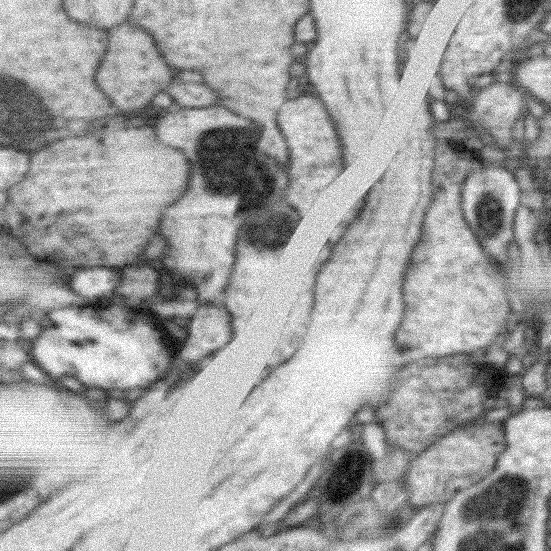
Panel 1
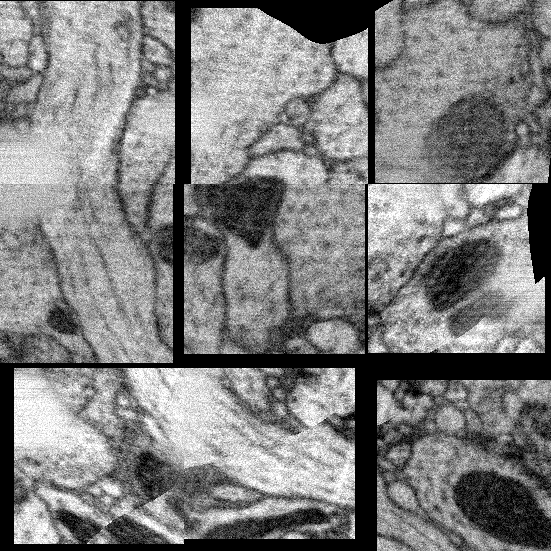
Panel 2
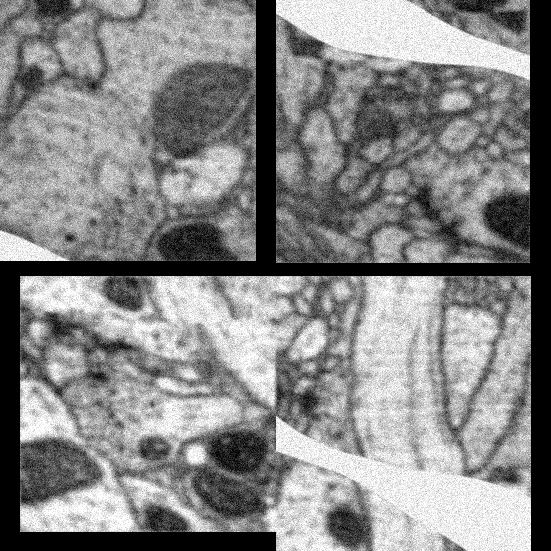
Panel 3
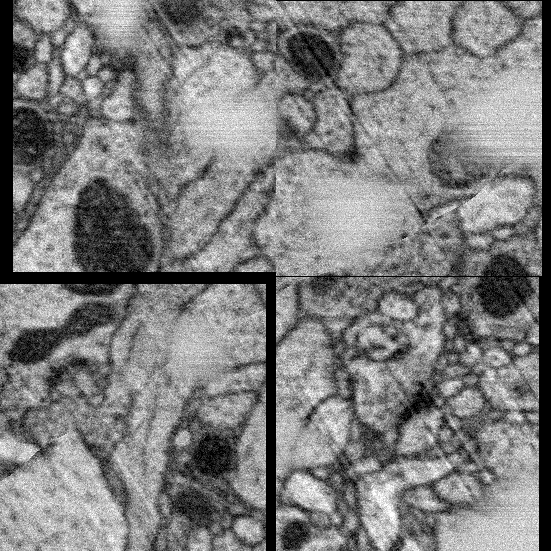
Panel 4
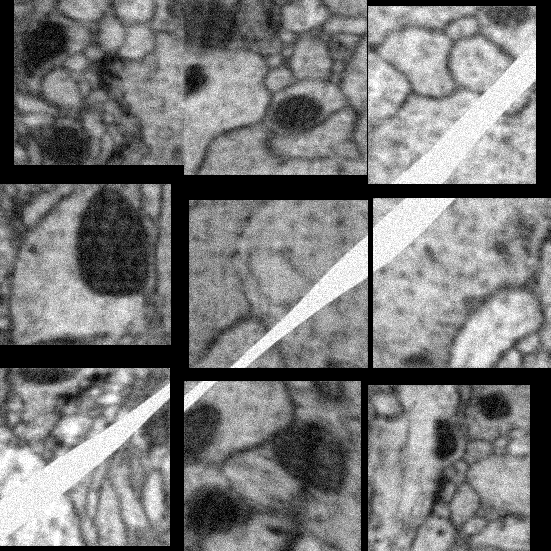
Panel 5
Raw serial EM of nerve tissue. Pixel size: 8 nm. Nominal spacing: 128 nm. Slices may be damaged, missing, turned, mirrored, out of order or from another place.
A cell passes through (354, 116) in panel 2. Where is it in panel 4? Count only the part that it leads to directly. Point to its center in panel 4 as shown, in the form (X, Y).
(334, 132)

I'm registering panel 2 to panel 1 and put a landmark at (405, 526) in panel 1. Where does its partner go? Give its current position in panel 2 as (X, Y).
(81, 507)

